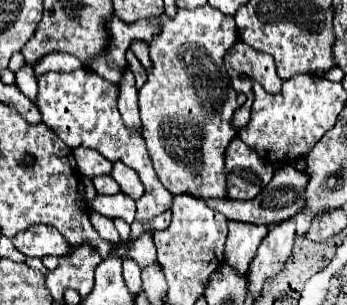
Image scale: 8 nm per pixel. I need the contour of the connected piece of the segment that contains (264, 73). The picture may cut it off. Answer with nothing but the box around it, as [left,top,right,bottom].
[225,40,283,128]

